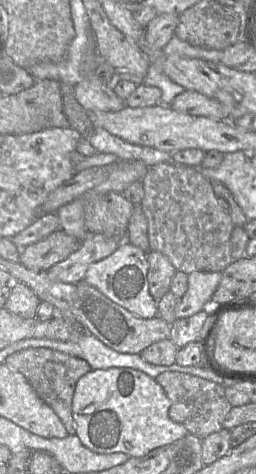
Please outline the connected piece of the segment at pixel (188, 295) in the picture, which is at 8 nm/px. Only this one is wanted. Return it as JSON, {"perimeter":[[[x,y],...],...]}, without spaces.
{"perimeter":[[[191,272],[188,274],[188,289],[179,300],[176,318],[187,318],[203,310],[210,302],[221,277],[221,272]]]}

